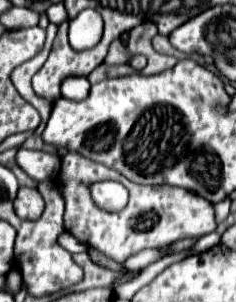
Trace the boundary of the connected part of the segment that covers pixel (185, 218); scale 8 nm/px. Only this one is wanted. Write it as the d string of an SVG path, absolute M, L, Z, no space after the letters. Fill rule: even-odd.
M67 153L61 159L61 175L57 181L59 189L65 197L65 229L83 245L97 249L107 259L113 259L117 263L125 263L131 255L139 253L141 249L149 247L165 247L175 241L181 241L185 237L203 237L211 231L215 231L215 215L213 205L187 189L173 187L173 185L153 185L145 187L139 183L129 181L121 173L103 167L101 163L93 163L87 157L81 157L79 153ZM89 181L123 181L123 185L129 191L129 203L123 211L107 213L103 209L97 209L93 205L87 183Z

